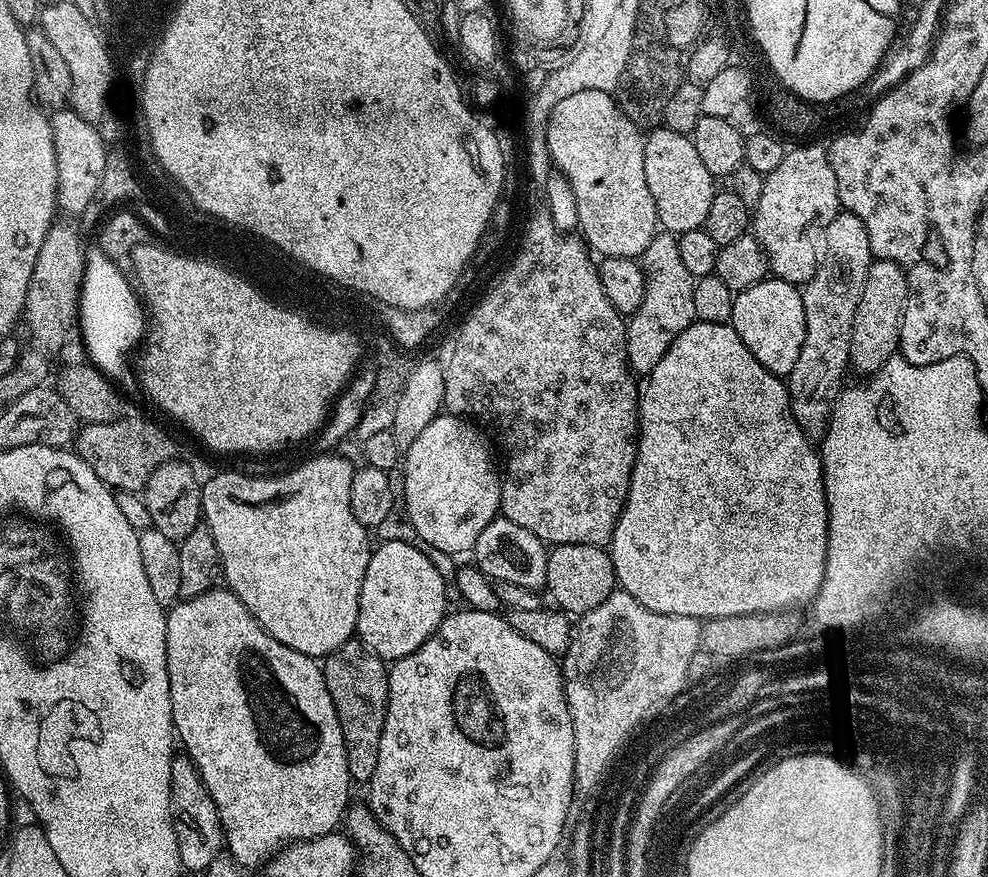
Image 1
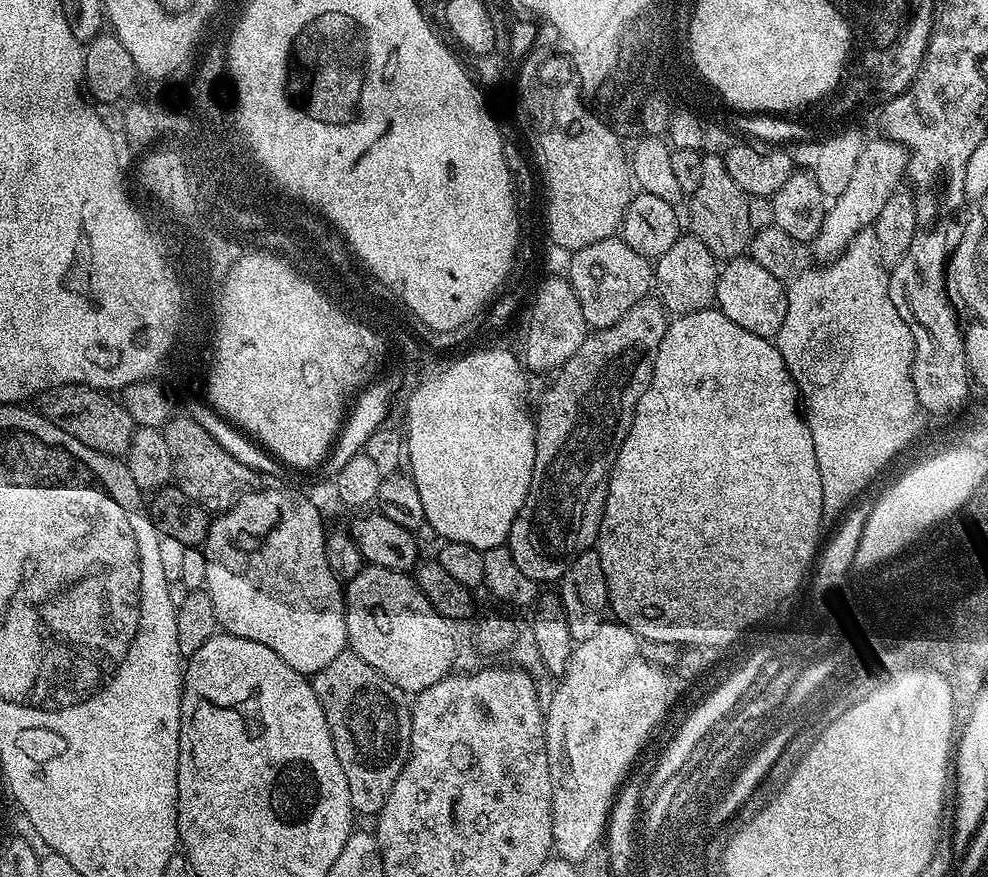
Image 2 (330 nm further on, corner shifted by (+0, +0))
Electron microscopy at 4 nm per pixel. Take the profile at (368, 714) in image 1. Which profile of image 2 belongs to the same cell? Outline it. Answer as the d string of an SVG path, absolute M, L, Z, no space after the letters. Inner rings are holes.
M351 650L338 654L330 666L322 666L322 670L315 672L310 679L314 694L326 714L326 726L330 726L334 750L338 754L338 762L342 762L342 774L346 774L346 786L350 786L352 811L357 817L375 817L382 810L386 798L390 798L390 790L394 790L394 782L398 782L398 774L408 761L412 729L409 701L405 693L378 674L370 662L362 662L362 658Z

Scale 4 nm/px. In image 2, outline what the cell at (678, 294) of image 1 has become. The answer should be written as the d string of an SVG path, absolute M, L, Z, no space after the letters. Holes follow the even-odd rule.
M645 298L614 326L593 331L574 350L574 354L555 373L552 388L544 392L540 409L535 409L536 457L532 481L524 499L524 505L510 526L506 547L513 556L513 562L527 580L542 582L556 580L565 575L569 565L581 552L591 549L600 532L604 503L608 497L608 477L618 458L618 450L630 430L638 398L646 390L654 370L654 358L658 358L658 346L670 323L669 313L656 298Z

